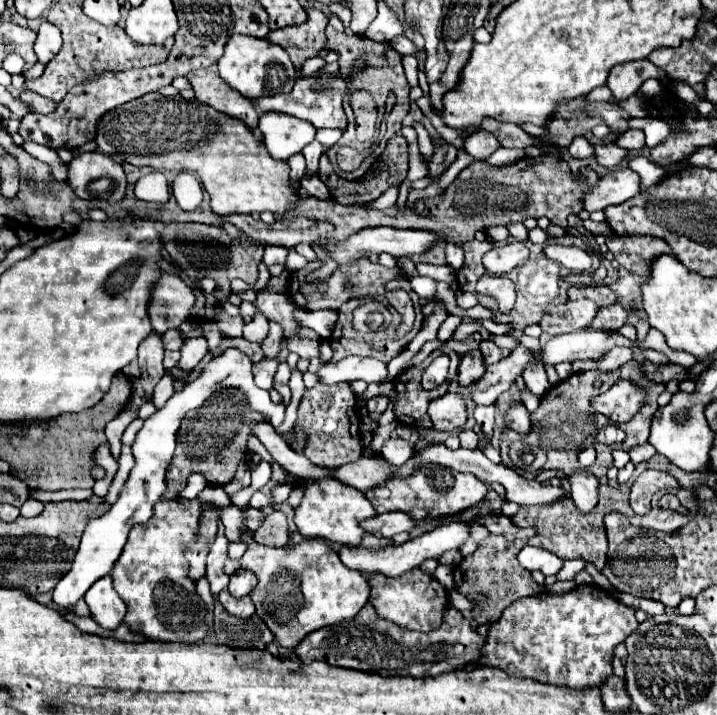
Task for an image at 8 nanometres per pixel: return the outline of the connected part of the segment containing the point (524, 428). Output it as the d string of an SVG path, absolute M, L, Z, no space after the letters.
M524 404L512 406L512 408L506 412L504 420L506 420L508 428L516 430L518 434L528 434L528 432L530 432L530 414L528 414L528 410L524 408Z

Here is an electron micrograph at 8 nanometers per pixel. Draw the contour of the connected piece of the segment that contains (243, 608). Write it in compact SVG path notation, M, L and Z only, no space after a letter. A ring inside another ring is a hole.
M224 588L224 590L218 594L218 600L222 602L222 606L224 606L232 616L248 618L248 616L252 616L252 614L254 614L254 604L252 604L250 596L234 598L234 596L230 596L228 588Z

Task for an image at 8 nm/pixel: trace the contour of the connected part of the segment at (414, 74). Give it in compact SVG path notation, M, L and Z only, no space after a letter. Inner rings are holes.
M406 54L402 58L404 64L404 72L406 72L406 80L410 86L418 86L418 60L412 54Z

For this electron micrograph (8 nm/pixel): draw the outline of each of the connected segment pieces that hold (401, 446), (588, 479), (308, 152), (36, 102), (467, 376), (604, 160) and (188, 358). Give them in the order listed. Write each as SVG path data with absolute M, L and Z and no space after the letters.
M390 438L386 440L386 444L382 446L380 454L390 460L394 466L402 466L410 456L412 456L414 448L408 440L402 440L402 438Z
M574 472L570 478L570 498L574 500L576 508L580 508L580 512L590 512L592 508L596 508L598 504L598 478L588 474L588 472Z
M312 140L310 144L304 146L302 154L304 154L304 158L306 158L306 168L308 168L310 172L316 172L316 170L318 170L318 158L320 158L322 152L324 152L324 146L322 146L318 140Z
M24 90L22 94L20 94L20 100L24 102L24 104L28 104L32 110L36 110L36 112L40 112L40 114L52 114L54 110L56 110L56 102L52 100L48 100L48 98L44 98L44 96L40 96L38 92L32 92L32 90Z
M472 350L462 356L460 360L460 384L462 386L472 384L472 380L478 380L484 372L486 372L486 364L480 358L478 350Z
M604 144L604 146L594 146L594 152L598 156L598 164L606 168L614 168L624 164L624 160L630 158L630 150L620 148L616 144Z
M200 336L200 338L190 338L190 340L186 340L184 346L180 348L182 358L180 358L178 366L180 366L182 370L192 370L192 368L204 358L206 352L208 352L208 344L206 344L206 338L204 338L204 336Z

